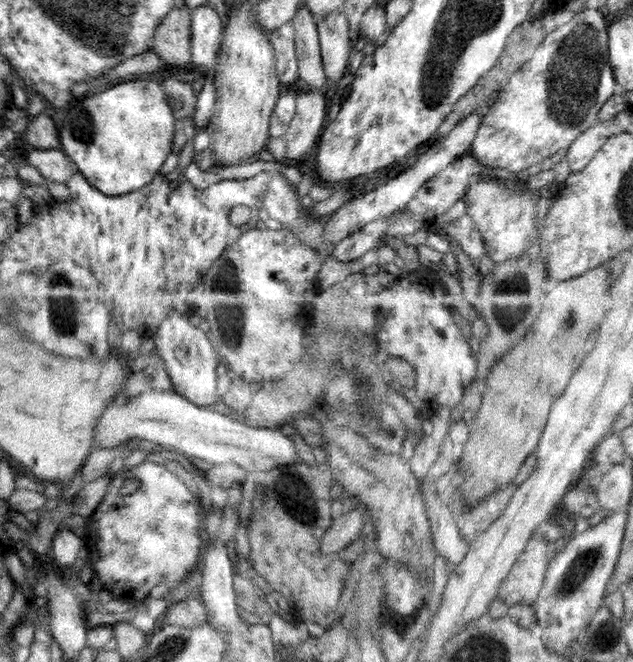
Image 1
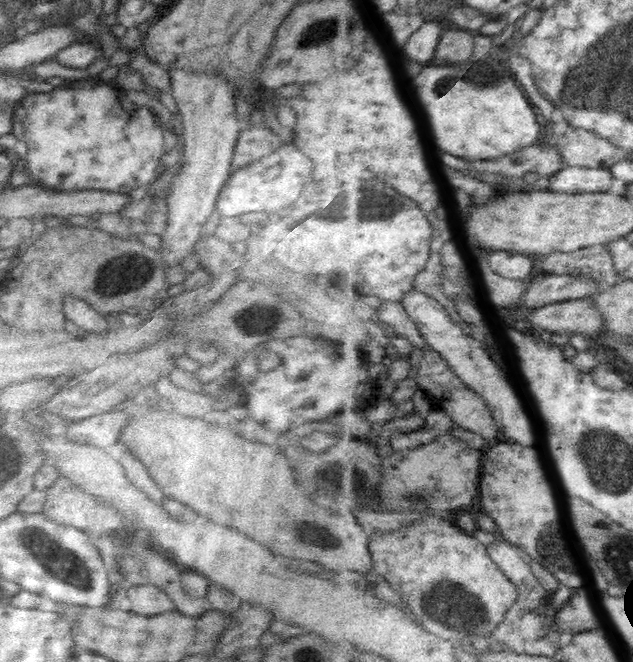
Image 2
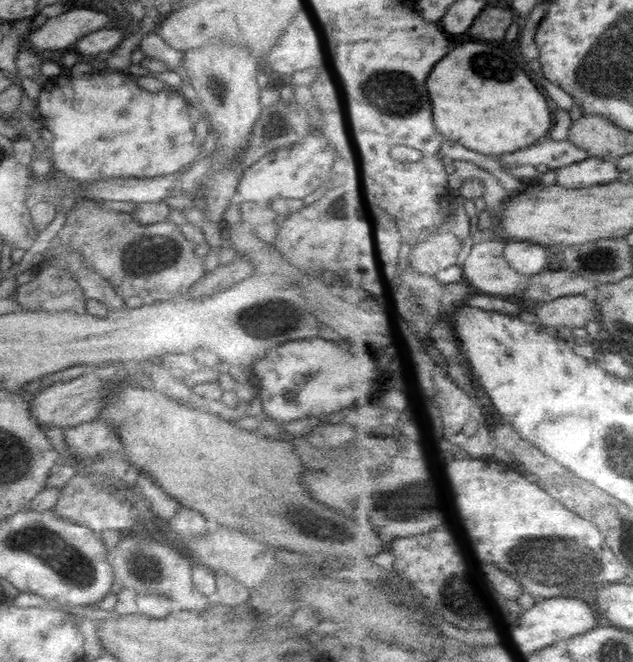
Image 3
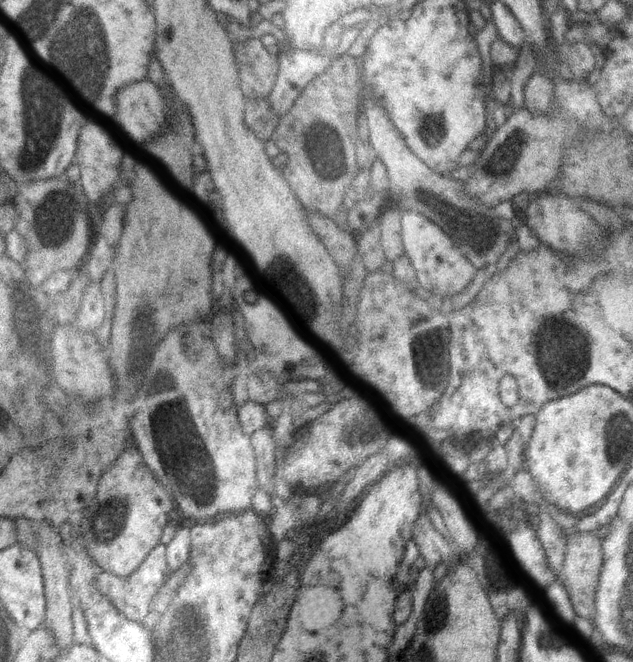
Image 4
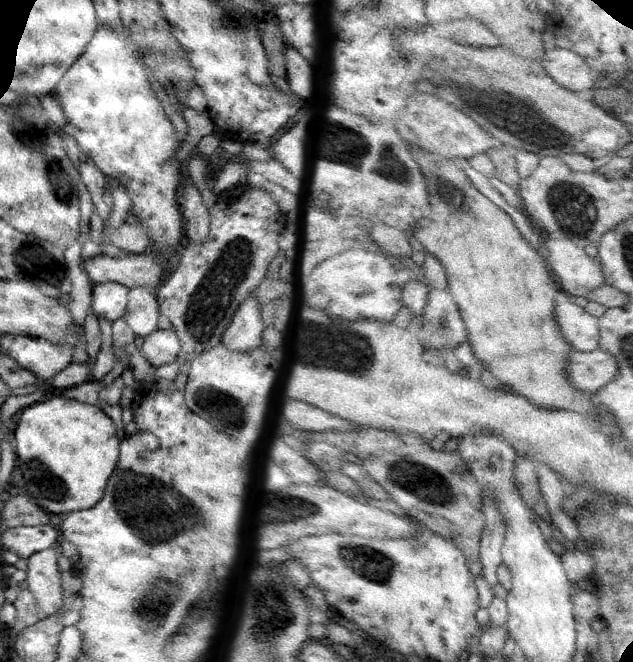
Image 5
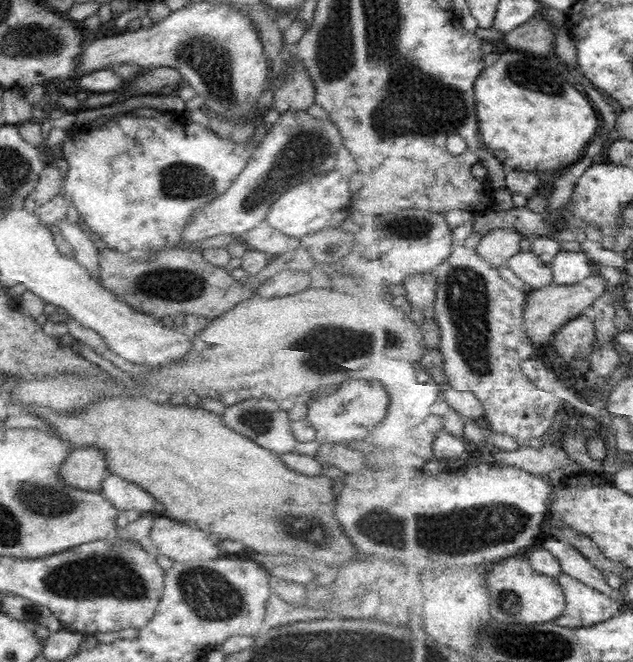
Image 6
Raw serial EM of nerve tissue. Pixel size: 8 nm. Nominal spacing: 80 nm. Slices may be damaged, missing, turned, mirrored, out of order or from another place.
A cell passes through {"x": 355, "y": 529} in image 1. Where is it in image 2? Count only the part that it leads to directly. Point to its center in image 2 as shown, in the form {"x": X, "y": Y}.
{"x": 76, "y": 310}

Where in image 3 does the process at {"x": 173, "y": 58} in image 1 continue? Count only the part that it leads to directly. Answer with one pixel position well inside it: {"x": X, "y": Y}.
{"x": 603, "y": 140}

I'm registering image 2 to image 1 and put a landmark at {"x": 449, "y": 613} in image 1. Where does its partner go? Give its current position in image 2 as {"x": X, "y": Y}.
{"x": 41, "y": 433}

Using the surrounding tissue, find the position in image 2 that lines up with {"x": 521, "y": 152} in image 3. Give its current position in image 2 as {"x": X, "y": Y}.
{"x": 510, "y": 161}

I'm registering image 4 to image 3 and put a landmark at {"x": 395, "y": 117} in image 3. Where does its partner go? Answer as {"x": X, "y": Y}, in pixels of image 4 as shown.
{"x": 542, "y": 365}

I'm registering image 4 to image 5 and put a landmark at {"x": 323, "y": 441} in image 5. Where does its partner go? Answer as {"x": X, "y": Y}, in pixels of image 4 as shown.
{"x": 354, "y": 227}

